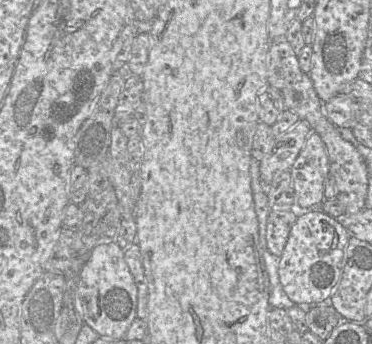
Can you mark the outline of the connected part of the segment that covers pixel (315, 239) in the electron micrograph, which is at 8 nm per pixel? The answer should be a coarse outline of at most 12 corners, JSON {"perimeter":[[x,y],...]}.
{"perimeter":[[331,215],[298,216],[279,257],[286,296],[327,303],[351,235]]}

